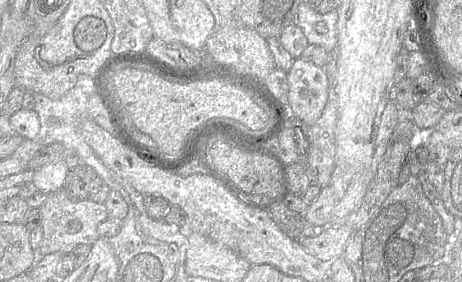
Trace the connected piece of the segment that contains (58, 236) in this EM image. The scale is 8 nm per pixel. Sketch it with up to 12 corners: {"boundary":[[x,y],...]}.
{"boundary":[[63,189],[39,207],[38,255],[92,245],[104,203]]}

